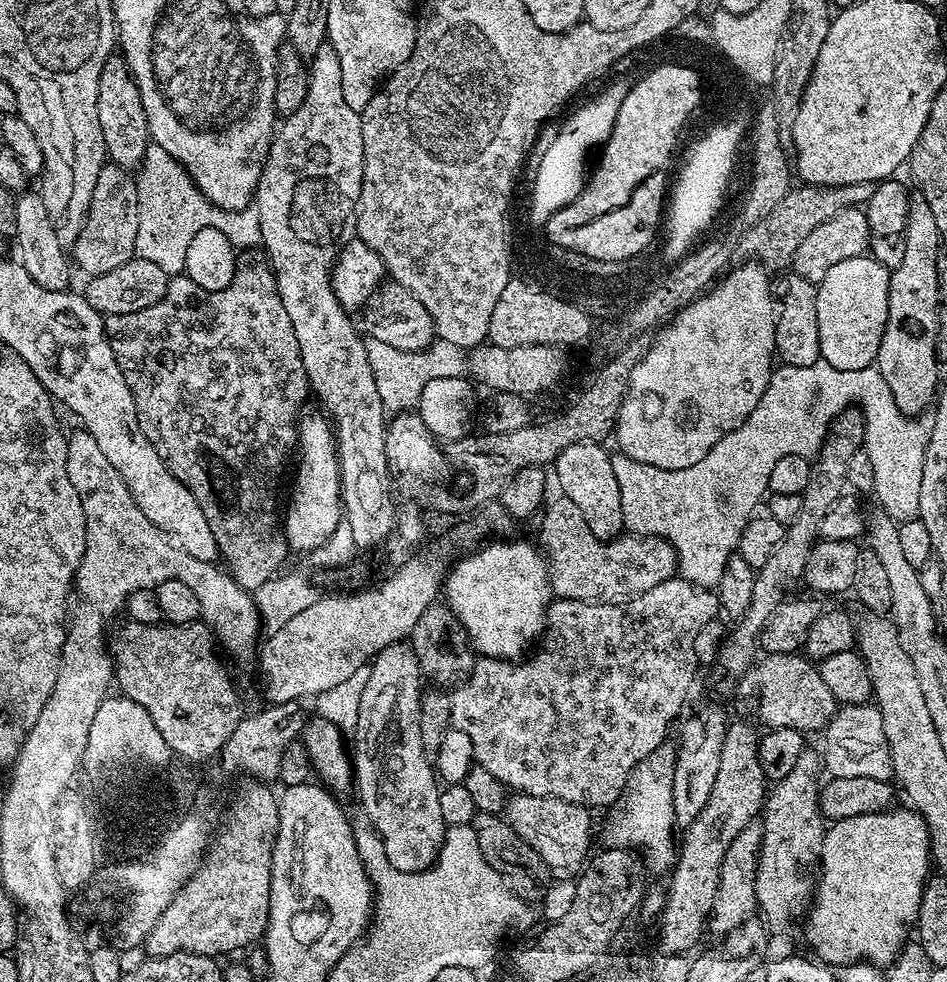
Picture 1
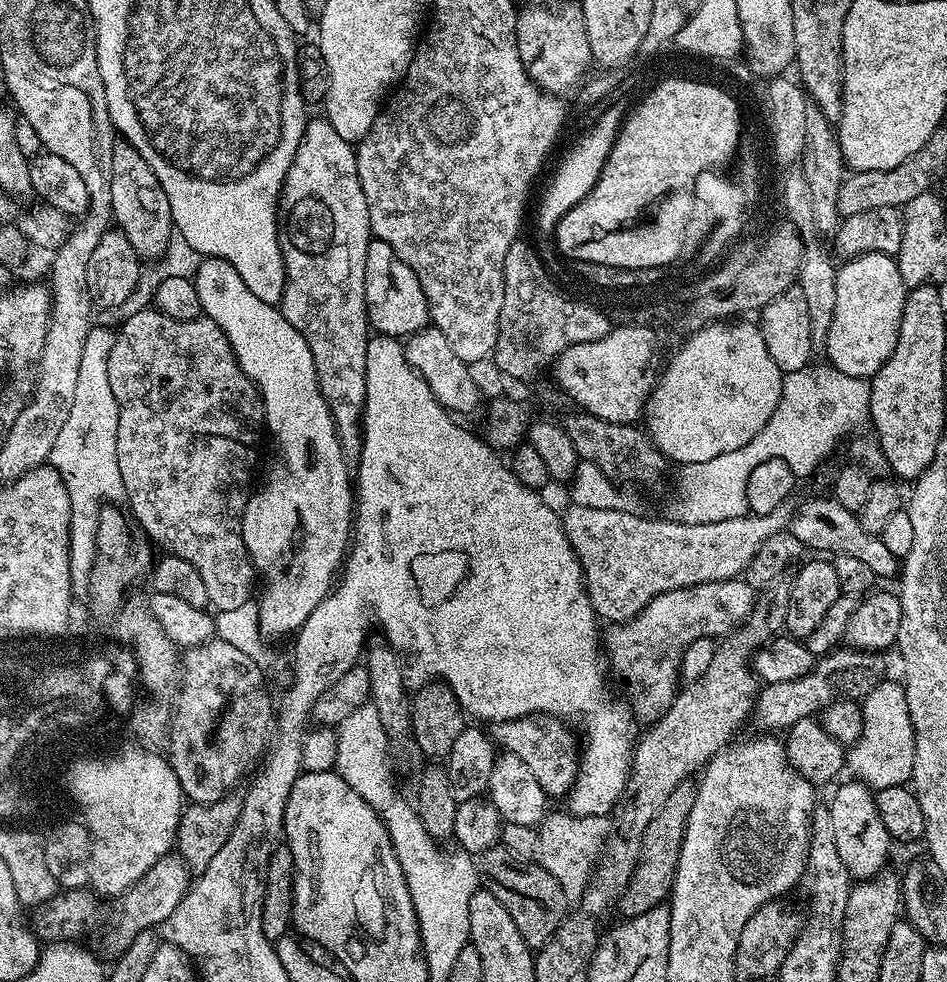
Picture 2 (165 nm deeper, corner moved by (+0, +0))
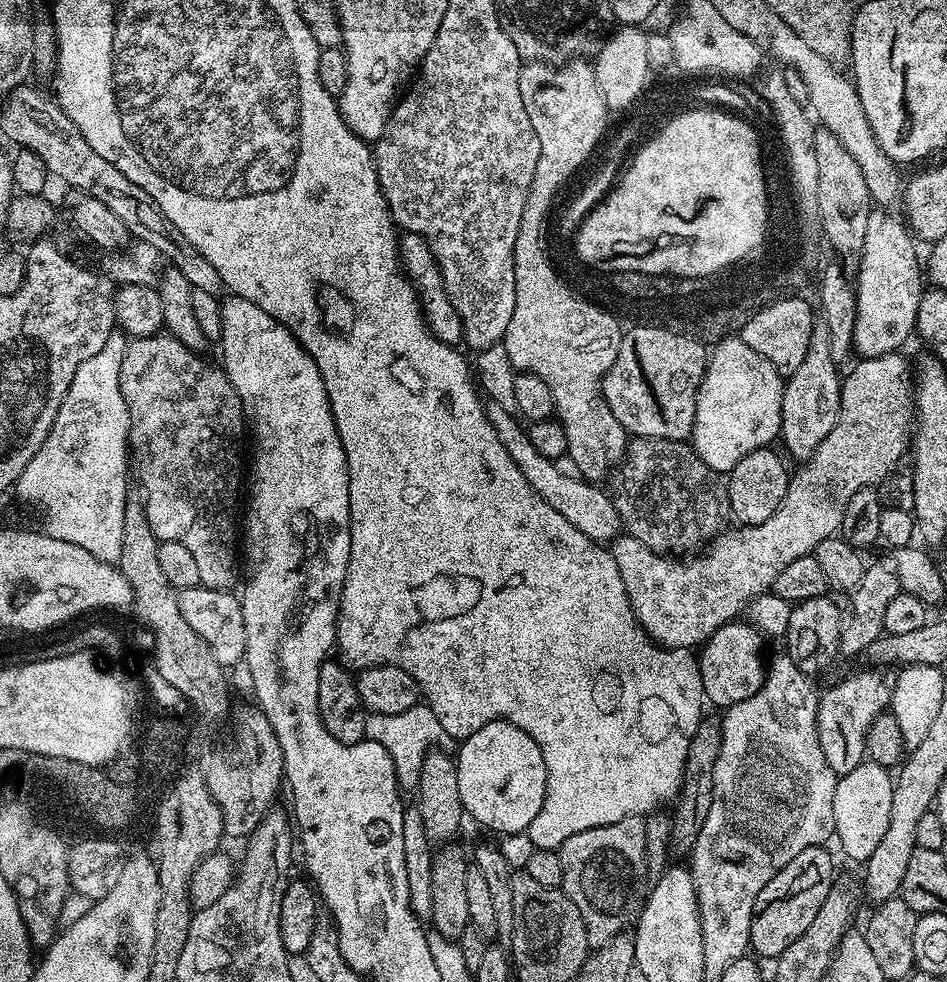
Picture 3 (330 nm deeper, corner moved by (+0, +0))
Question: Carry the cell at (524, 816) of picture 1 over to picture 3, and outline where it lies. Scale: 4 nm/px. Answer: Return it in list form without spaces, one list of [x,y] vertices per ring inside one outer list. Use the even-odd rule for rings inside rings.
[[[627,816],[613,824],[598,826],[590,830],[582,830],[578,834],[570,834],[566,842],[558,849],[562,858],[562,890],[578,906],[582,918],[586,922],[588,943],[592,946],[608,944],[616,936],[625,931],[628,923],[633,923],[632,899],[636,896],[636,883],[645,879],[648,871],[646,858],[646,819],[643,816]]]

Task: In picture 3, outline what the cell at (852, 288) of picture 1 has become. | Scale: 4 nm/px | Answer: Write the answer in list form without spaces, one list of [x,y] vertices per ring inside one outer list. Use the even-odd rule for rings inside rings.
[[[873,210],[866,222],[866,246],[862,246],[860,271],[856,276],[856,321],[852,335],[852,347],[861,357],[881,356],[901,351],[911,336],[916,332],[918,302],[926,291],[922,279],[922,260],[916,257],[917,241],[905,223],[895,220],[888,210]]]

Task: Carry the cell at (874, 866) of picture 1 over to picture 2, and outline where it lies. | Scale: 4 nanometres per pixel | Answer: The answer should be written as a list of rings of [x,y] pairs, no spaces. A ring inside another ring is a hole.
[[[851,782],[844,784],[836,792],[830,803],[830,811],[834,818],[834,838],[838,838],[838,854],[842,854],[842,862],[846,862],[848,875],[857,881],[871,880],[885,871],[888,851],[894,847],[894,841],[888,835],[888,828],[882,822],[876,810],[876,797],[873,789],[867,784]]]

